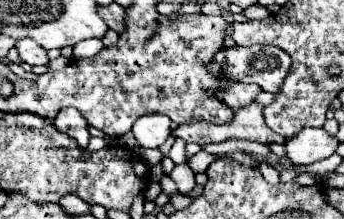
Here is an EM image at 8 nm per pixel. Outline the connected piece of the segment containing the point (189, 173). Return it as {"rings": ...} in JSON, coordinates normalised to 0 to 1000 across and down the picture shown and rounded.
{"rings":[[[541,744],[512,753],[506,781],[494,790],[494,817],[517,845],[517,872],[523,872],[523,881],[547,881],[547,872],[558,872],[564,845],[570,845],[570,826],[564,826],[564,781],[558,781]]]}

